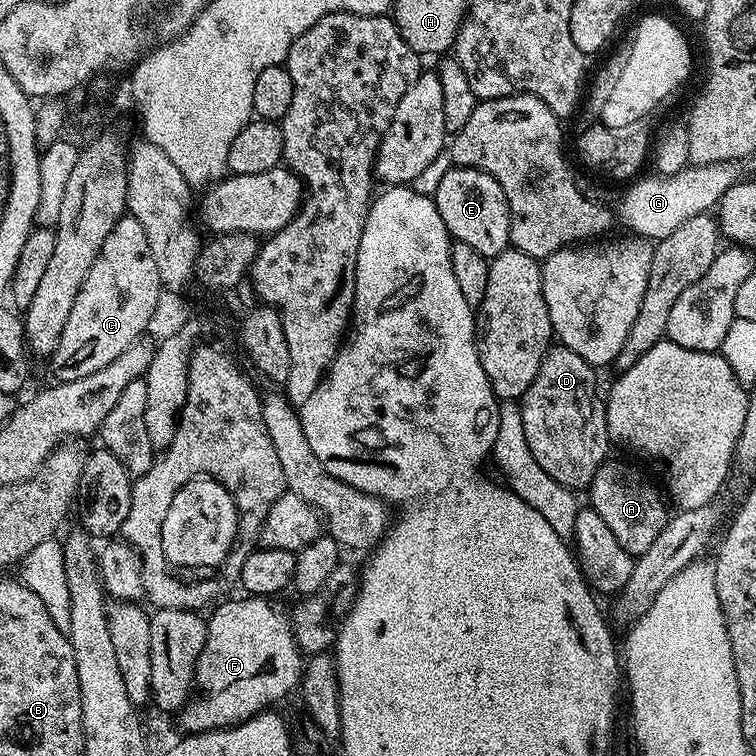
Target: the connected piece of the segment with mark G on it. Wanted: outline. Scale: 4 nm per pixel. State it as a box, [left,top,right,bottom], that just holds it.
[619,160,749,241]

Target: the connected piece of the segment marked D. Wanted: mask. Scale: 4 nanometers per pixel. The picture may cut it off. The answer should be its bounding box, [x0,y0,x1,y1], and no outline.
[519,346,610,490]

